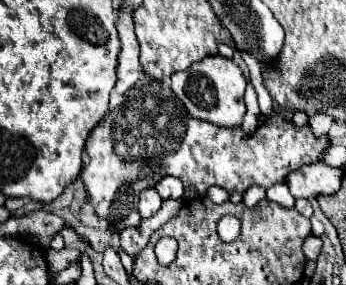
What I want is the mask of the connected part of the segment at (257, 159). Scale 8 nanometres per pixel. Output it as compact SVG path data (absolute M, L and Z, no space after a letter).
M149 81L141 87L135 87L127 93L125 101L115 107L101 125L97 125L87 141L87 155L89 163L81 171L81 181L85 185L85 191L89 195L91 205L95 207L97 217L105 219L113 227L137 227L141 223L141 215L137 211L139 193L143 189L155 187L155 183L167 175L173 175L183 181L183 185L193 185L201 195L205 195L207 187L219 185L227 189L229 193L245 193L249 187L271 187L273 183L283 183L287 175L303 165L315 163L319 155L329 147L329 139L317 139L311 133L311 127L297 129L291 121L281 117L279 113L273 113L269 123L263 123L257 127L257 131L249 137L237 129L217 127L201 119L193 119L183 103L175 97L171 87L167 83Z

